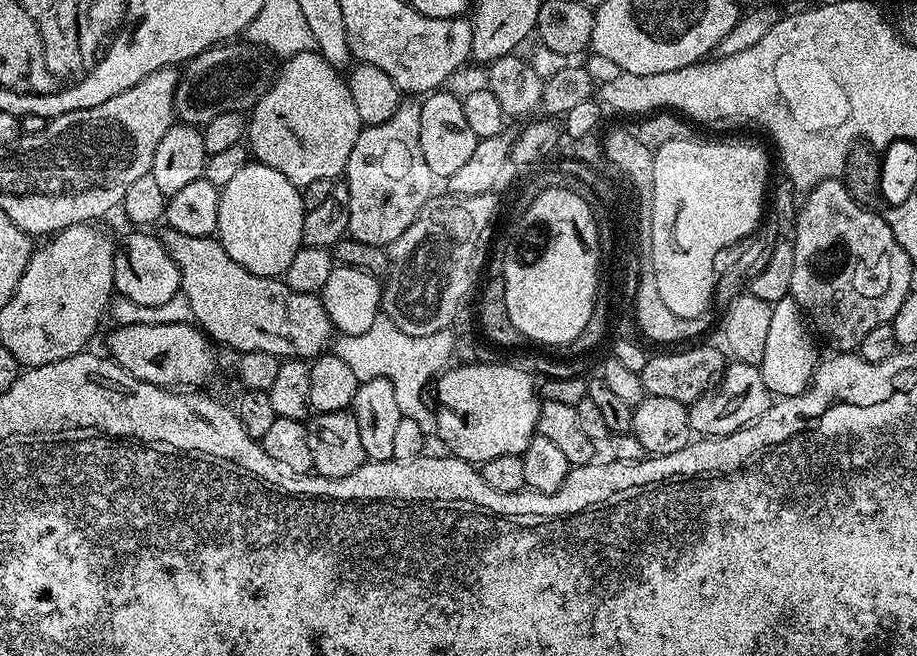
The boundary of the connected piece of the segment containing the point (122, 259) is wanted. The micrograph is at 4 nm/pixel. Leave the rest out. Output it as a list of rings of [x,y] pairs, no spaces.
[[[128,230],[121,240],[115,245],[114,254],[114,289],[121,297],[129,299],[131,303],[136,303],[139,307],[156,307],[169,302],[170,298],[180,292],[180,275],[178,266],[174,266],[174,258],[161,243],[159,235],[153,234],[148,230]]]

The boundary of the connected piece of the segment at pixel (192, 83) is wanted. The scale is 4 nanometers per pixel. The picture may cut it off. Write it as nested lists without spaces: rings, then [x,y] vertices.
[[[225,42],[206,49],[183,65],[174,94],[175,119],[181,124],[203,126],[218,118],[218,114],[247,113],[267,94],[276,79],[278,68],[272,63],[269,53],[247,42]]]

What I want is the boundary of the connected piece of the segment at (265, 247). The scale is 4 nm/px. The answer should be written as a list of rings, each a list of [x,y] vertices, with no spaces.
[[[250,162],[220,189],[216,236],[220,245],[246,270],[259,276],[283,277],[303,242],[306,209],[301,189],[278,170]]]

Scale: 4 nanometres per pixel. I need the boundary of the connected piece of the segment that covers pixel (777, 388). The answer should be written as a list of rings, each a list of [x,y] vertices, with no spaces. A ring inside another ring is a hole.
[[[789,298],[772,305],[770,330],[766,333],[766,351],[763,352],[762,362],[758,367],[762,374],[762,382],[766,382],[773,397],[797,396],[808,389],[818,363],[816,346],[818,347],[817,341],[798,302]]]

